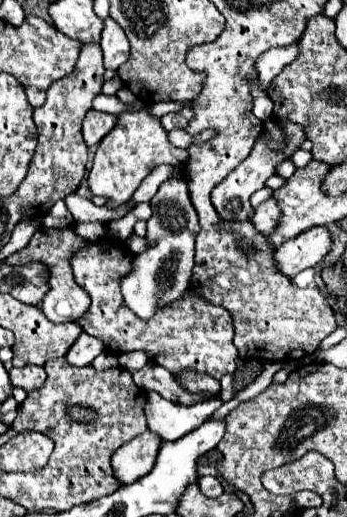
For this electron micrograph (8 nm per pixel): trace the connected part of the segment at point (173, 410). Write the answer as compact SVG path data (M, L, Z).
M150 392L144 410L148 418L148 428L168 442L168 440L178 440L184 434L196 430L202 422L208 420L208 416L220 404L222 404L220 398L214 398L194 406L180 406L164 400L156 392Z

